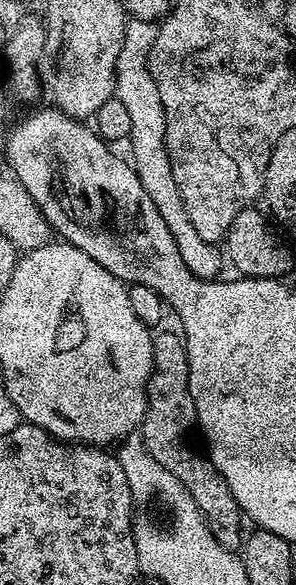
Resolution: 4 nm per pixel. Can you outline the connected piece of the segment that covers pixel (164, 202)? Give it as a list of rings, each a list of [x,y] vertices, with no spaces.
[[[130,17],[126,22],[124,31],[124,47],[120,47],[120,55],[116,59],[116,71],[114,72],[114,95],[124,103],[128,110],[128,116],[132,118],[132,131],[128,138],[130,145],[129,160],[134,166],[136,175],[148,196],[152,198],[152,204],[156,211],[160,211],[160,219],[164,219],[172,239],[176,239],[176,247],[180,250],[180,259],[188,266],[188,271],[205,281],[215,280],[224,264],[224,253],[217,244],[200,239],[192,219],[188,219],[188,207],[184,207],[184,199],[180,199],[180,187],[176,187],[176,175],[172,175],[172,163],[168,159],[166,150],[166,116],[164,115],[164,103],[160,103],[160,87],[156,87],[156,79],[150,74],[150,52],[158,38],[159,26],[153,21],[145,21],[139,17]]]

